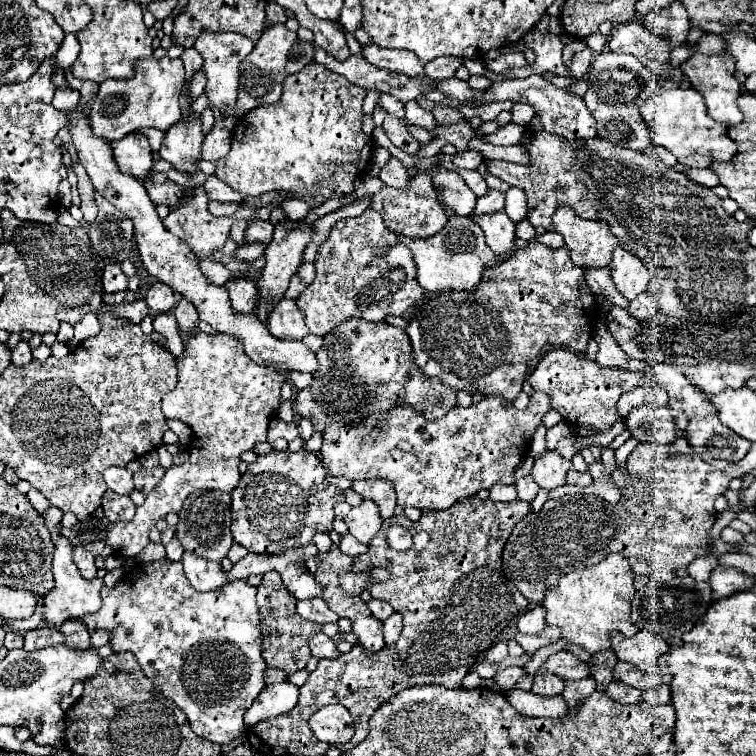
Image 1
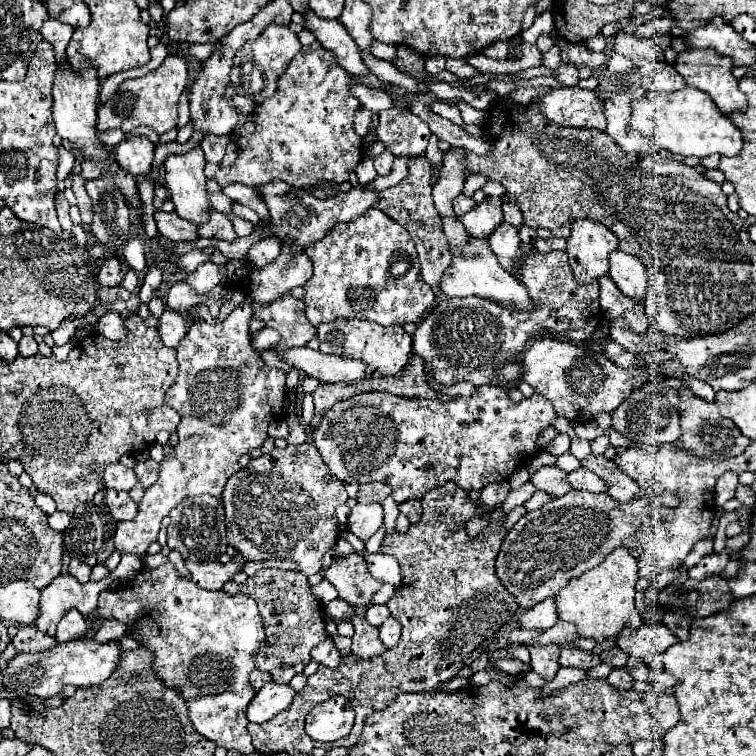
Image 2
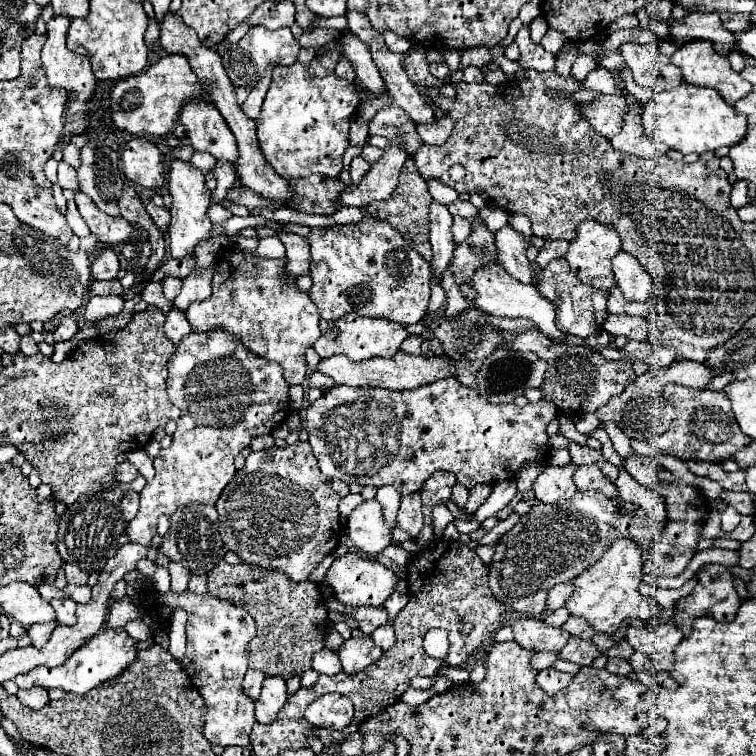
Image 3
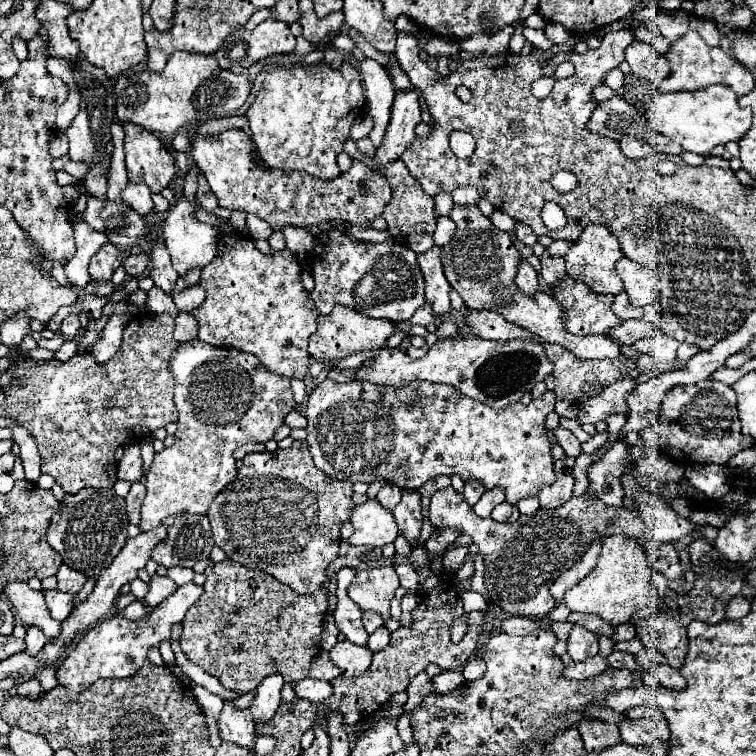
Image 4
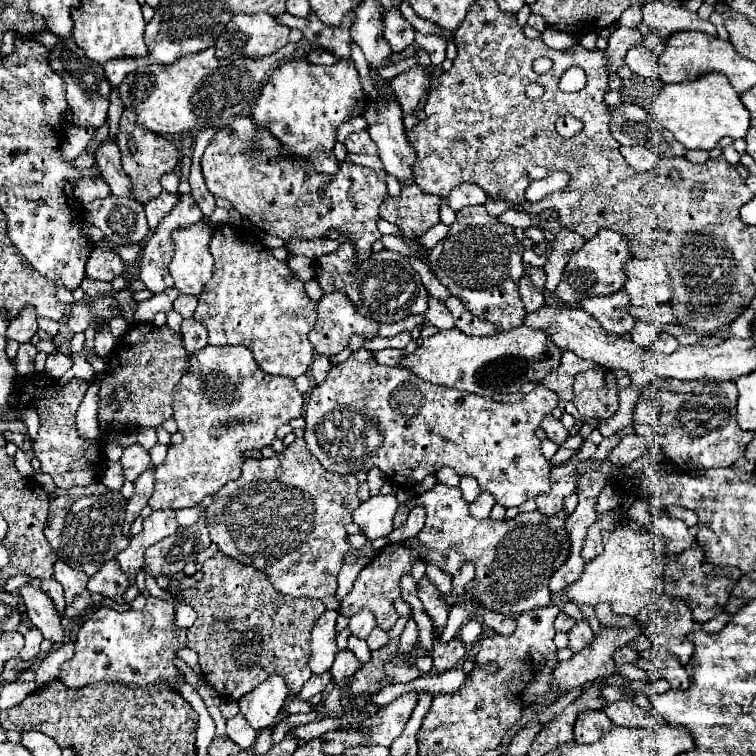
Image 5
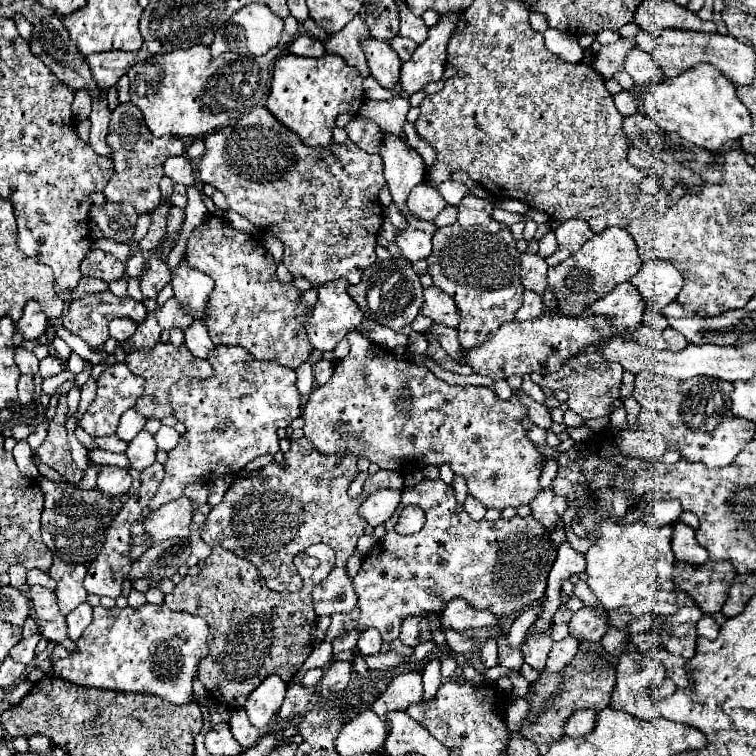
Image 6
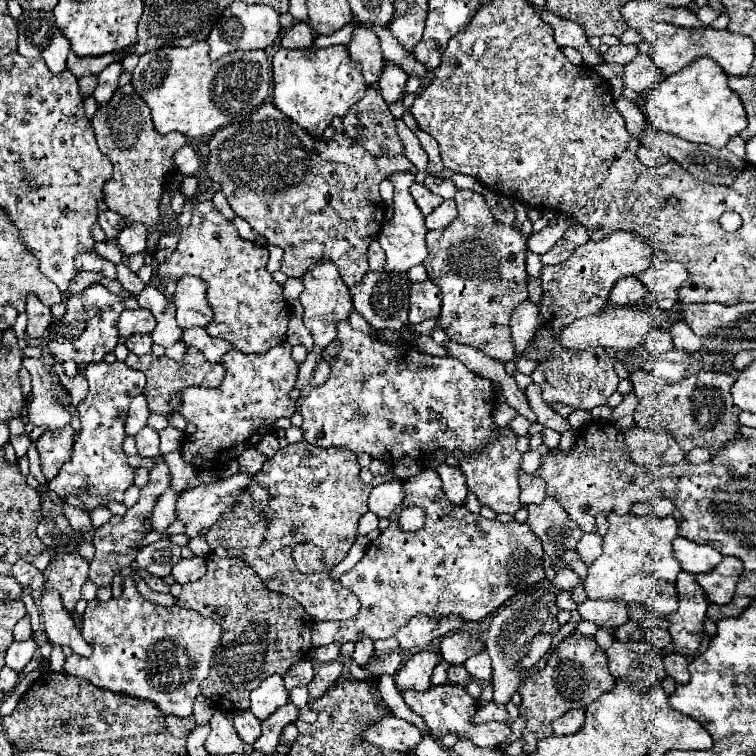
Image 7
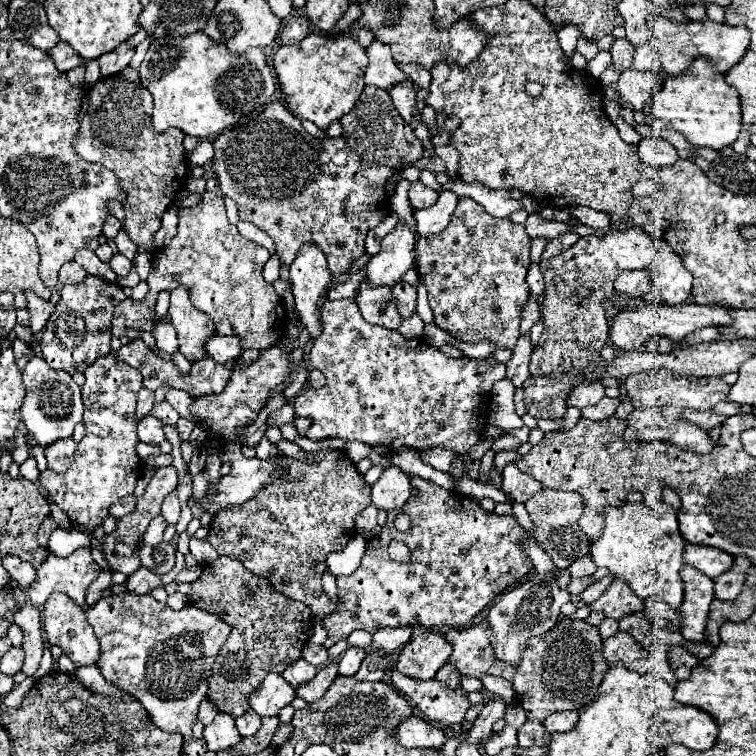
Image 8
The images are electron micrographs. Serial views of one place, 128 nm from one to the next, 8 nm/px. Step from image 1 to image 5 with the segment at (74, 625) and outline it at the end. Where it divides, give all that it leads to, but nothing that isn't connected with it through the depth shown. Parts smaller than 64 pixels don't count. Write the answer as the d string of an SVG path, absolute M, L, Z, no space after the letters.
M50 578L50 580L42 580L42 586L40 586L50 598L52 598L52 602L54 602L54 606L56 606L56 610L60 612L60 616L64 614L64 608L66 608L66 602L64 602L64 592L62 592L62 586L54 580L54 578Z

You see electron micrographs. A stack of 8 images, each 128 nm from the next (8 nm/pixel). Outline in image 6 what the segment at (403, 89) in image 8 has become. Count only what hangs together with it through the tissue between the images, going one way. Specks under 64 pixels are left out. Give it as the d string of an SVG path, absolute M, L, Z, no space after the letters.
M374 38L364 40L362 50L366 54L370 74L378 80L378 84L388 90L396 88L398 86L398 72L402 66L402 60L398 58L398 54L386 42L378 42Z

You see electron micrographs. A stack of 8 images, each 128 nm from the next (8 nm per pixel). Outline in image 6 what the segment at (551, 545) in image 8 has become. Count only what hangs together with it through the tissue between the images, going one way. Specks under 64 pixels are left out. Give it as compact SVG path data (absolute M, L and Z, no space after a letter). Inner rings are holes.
M546 488L534 500L530 500L532 516L540 520L548 530L554 530L556 522L562 518L564 510L568 508L566 502L568 502L566 496L558 496L554 494L552 488ZM542 600L523 611L509 630L508 640L512 648L517 648L521 645L527 628L529 628L536 618L538 618L540 612L542 612Z

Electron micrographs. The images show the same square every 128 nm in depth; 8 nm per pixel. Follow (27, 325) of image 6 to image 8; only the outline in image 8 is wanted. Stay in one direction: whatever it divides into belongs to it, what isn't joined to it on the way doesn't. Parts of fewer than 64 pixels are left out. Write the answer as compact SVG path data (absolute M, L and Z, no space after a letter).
M26 290L26 298L28 298L28 312L30 312L30 330L32 334L38 334L46 326L50 314L54 312L54 304L38 298L30 290Z

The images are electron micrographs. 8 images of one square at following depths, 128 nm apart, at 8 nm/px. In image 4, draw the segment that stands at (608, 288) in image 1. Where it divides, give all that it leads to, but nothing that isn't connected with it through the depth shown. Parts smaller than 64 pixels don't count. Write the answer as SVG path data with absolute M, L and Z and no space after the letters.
M620 292L620 294L616 294L614 296L614 302L612 302L612 312L618 316L618 318L622 318L622 320L626 320L626 316L628 318L642 318L642 308L634 308L634 306L630 306L630 302L626 304L626 294L624 292Z

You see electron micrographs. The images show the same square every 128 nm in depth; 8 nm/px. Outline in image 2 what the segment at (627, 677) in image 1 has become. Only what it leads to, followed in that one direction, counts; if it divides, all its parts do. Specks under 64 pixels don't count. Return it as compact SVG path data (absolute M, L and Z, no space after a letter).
M630 658L630 660L628 660L626 670L630 672L630 676L632 676L634 680L648 680L648 676L650 676L646 664L640 662L640 660L636 660L636 658Z

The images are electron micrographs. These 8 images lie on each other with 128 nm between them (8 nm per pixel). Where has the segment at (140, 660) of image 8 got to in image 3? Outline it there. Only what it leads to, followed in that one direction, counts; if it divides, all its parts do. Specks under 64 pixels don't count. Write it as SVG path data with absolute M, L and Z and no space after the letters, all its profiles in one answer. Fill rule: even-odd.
M192 574L188 590L194 594L206 594L208 592L208 574ZM108 628L108 630L98 632L94 638L90 638L64 664L60 664L56 668L38 666L22 676L16 676L14 682L18 684L18 688L32 688L32 686L40 686L46 690L64 688L66 692L86 694L88 690L100 686L102 682L116 678L126 666L130 666L130 662L134 662L134 658L136 658L136 640L132 640L124 628Z

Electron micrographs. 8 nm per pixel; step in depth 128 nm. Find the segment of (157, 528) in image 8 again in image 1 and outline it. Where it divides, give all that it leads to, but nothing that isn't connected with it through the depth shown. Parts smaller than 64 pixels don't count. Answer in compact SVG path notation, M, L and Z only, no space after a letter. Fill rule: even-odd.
M232 278L226 282L226 288L230 292L232 298L232 306L238 312L252 312L256 308L256 296L258 296L258 288L254 284L254 280L250 278ZM200 330L192 334L178 358L178 386L162 398L164 416L180 418L194 430L196 438L190 444L190 456L182 466L166 470L158 486L146 496L146 502L136 508L134 520L106 528L106 542L112 550L124 558L140 554L150 544L148 530L156 520L164 514L180 512L184 498L196 490L232 492L240 480L240 454L252 450L258 442L266 442L266 428L279 407L284 382L284 374L252 362L244 354L242 342L228 338L228 334L208 336Z

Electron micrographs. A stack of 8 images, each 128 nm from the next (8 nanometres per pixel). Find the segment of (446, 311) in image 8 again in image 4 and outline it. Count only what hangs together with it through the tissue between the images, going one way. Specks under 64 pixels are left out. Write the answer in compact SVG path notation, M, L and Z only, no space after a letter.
M454 206L450 218L458 224L454 238L442 248L444 274L450 286L472 310L490 310L490 306L498 306L498 302L508 302L516 288L514 278L520 260L512 236L494 228L478 206Z

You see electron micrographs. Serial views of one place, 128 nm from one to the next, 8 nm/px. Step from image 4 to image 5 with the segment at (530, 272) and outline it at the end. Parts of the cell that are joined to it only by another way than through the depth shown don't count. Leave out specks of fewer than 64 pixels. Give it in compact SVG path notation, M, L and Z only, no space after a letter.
M524 274L524 276L520 278L520 282L518 282L518 292L520 292L520 300L522 300L524 306L526 306L526 312L534 312L534 310L538 310L538 308L544 304L542 292L530 282L528 274Z

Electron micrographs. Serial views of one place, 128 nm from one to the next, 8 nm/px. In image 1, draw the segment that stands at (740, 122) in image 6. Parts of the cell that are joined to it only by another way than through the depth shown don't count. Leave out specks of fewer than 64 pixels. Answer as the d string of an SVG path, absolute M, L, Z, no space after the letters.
M676 88L676 90L658 90L654 92L652 98L644 102L640 108L640 114L644 116L652 140L658 146L664 146L668 152L672 152L676 158L684 158L690 154L704 154L710 156L712 160L728 162L730 158L736 156L736 146L728 138L728 128L716 120L712 120L706 114L704 98L698 94L694 88Z

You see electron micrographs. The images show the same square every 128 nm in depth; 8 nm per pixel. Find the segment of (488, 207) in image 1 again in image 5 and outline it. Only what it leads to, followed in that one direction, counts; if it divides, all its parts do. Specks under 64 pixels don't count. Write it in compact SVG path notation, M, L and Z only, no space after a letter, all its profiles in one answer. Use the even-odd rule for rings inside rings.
M508 210L508 212L504 212L504 214L500 214L498 216L498 220L502 222L502 224L508 224L508 226L512 226L512 228L528 228L528 226L538 226L540 222L542 222L542 218L540 216L532 216L532 214L522 214L522 212L516 212L516 210ZM438 222L436 226L432 226L426 234L422 234L422 238L420 238L420 244L424 246L424 248L434 248L444 236L448 234L448 226L446 224L442 224L442 222Z

